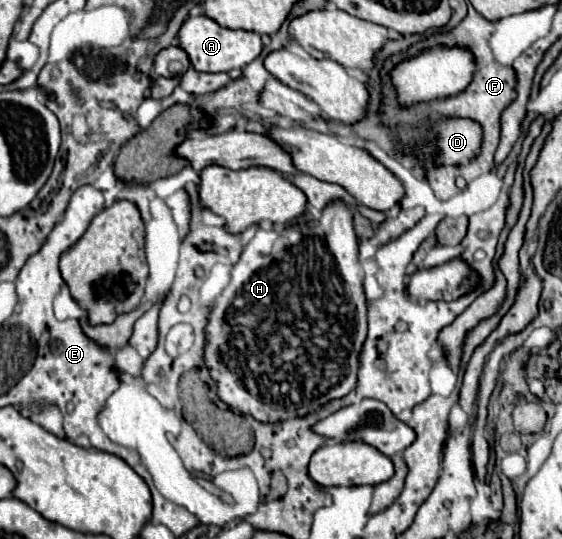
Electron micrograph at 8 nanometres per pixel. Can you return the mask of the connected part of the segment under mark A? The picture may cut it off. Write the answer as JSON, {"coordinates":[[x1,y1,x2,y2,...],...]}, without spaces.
{"coordinates":[[196,16,188,18,180,32,180,48,184,48,190,56,190,62,196,70,200,72,230,72,230,70,242,70,248,66,254,58,260,56,262,52,262,38,256,32,246,32,246,30,230,30,220,26,208,16]]}

